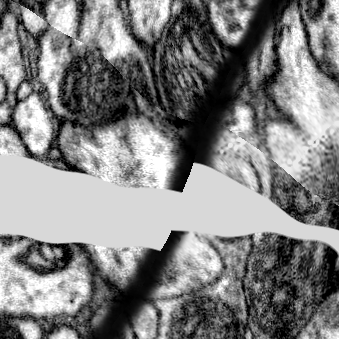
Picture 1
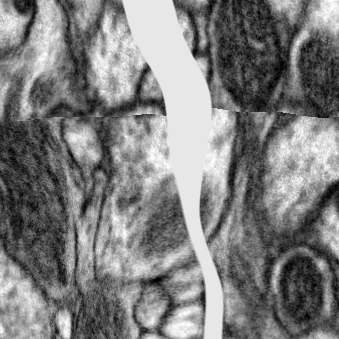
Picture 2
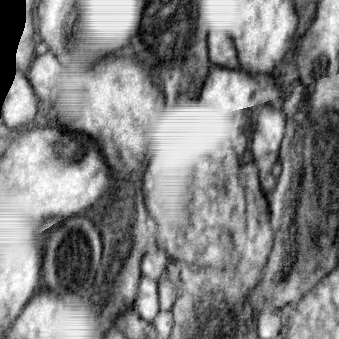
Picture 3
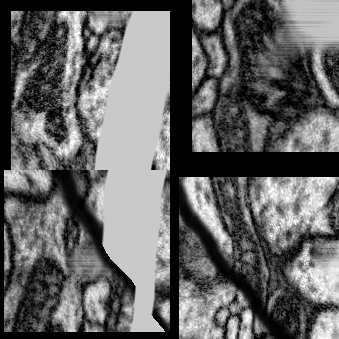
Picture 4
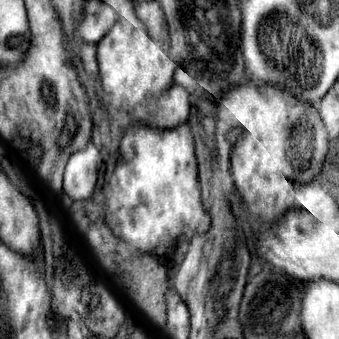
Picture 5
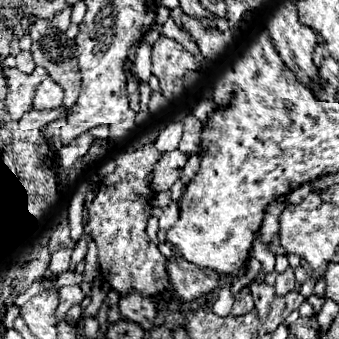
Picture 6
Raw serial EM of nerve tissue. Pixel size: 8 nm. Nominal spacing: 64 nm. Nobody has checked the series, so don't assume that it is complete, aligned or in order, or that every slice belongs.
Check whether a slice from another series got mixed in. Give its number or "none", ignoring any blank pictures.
6

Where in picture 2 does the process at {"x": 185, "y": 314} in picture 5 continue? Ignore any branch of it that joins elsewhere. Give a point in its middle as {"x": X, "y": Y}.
{"x": 189, "y": 294}

